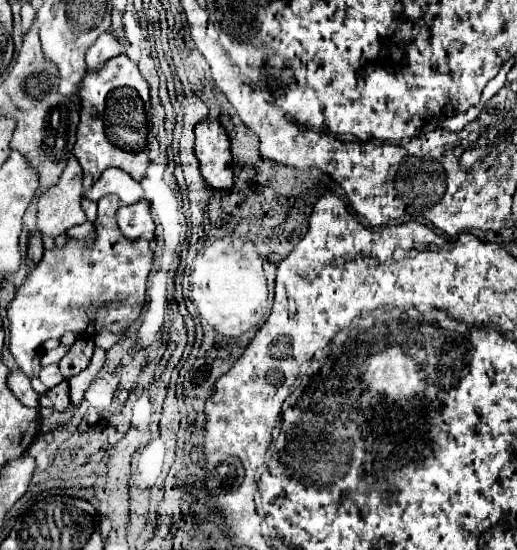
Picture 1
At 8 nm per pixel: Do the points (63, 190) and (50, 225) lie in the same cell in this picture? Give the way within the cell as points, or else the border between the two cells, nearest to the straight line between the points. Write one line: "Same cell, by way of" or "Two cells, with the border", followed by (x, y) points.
Same cell, by way of (62, 209)

